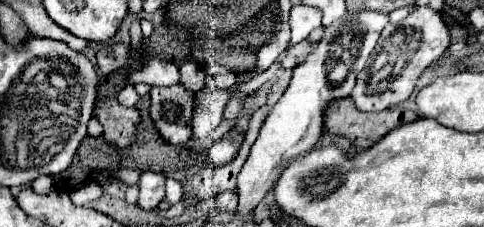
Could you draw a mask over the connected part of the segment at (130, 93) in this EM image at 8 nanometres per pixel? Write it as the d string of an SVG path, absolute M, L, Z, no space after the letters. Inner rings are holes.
M132 84L124 86L124 88L120 90L120 94L118 94L118 102L120 102L122 106L136 106L138 100L140 100L140 96L136 94L136 90L134 90Z

